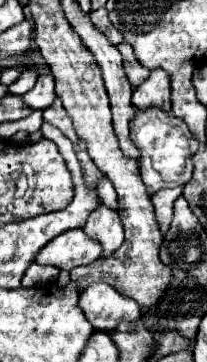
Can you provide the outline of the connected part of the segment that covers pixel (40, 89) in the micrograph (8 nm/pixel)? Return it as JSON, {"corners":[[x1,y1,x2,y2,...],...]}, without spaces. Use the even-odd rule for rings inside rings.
{"corners":[[51,74,47,76,39,76,35,86,25,92,23,102,31,108,31,110,45,110,47,106,51,106,51,102,55,100,55,90,53,90,53,82,51,82]]}

